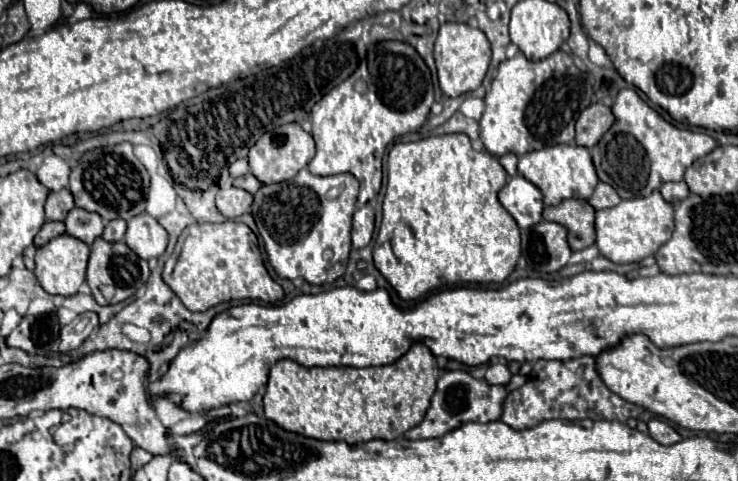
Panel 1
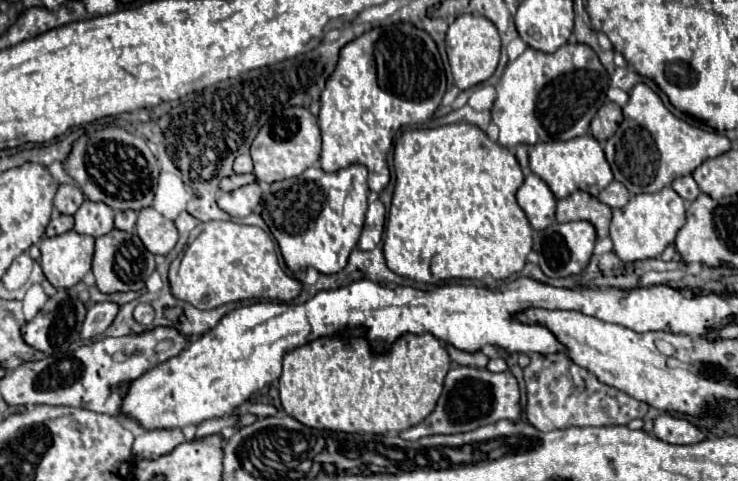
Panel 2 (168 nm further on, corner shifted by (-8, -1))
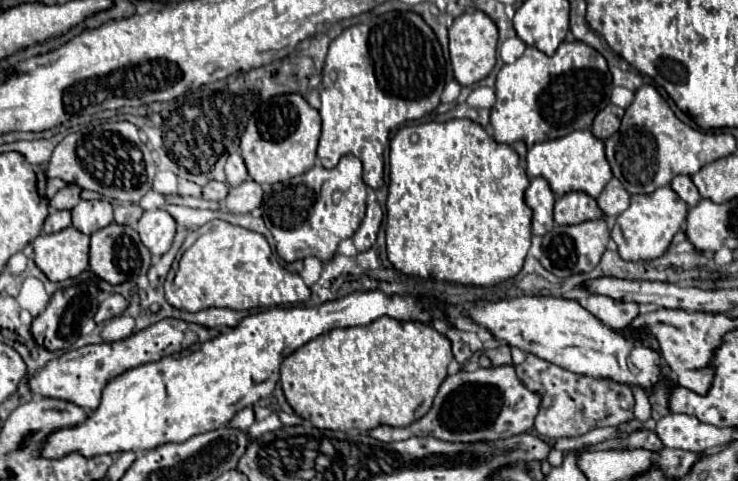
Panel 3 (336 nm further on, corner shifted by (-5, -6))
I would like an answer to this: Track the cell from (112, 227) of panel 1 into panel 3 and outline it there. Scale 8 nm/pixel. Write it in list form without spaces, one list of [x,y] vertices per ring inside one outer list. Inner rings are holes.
[[[121,203],[119,207],[115,207],[115,223],[117,225],[129,225],[135,227],[139,217],[141,217],[143,209],[135,203]]]

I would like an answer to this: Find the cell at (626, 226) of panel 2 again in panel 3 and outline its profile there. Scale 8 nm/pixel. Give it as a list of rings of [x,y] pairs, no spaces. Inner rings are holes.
[[[661,187],[653,195],[633,195],[629,209],[617,217],[621,235],[625,239],[617,241],[621,259],[649,261],[661,257],[669,249],[673,235],[681,231],[685,217],[687,217],[687,205],[683,199],[677,197],[677,193],[671,187]]]

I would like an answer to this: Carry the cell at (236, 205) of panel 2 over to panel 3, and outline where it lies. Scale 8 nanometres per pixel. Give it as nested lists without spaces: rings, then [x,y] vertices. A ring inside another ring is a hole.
[[[247,179],[245,183],[231,187],[229,195],[223,201],[223,207],[231,213],[237,215],[245,215],[251,213],[253,209],[257,209],[263,201],[263,189],[259,183],[255,183],[253,179]]]

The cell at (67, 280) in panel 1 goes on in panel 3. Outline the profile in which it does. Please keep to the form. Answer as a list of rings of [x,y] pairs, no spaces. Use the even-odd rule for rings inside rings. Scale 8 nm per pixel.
[[[67,227],[65,231],[53,235],[39,235],[33,241],[33,247],[35,247],[35,265],[47,275],[49,281],[75,279],[89,269],[89,237],[81,235],[75,227]]]

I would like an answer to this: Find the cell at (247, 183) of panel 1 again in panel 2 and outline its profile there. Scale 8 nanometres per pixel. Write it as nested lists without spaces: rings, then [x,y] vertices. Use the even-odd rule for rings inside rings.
[[[232,174],[232,176],[220,180],[220,190],[230,192],[230,190],[236,190],[236,188],[240,188],[240,186],[244,186],[244,184],[254,182],[254,180],[256,180],[256,178],[254,178],[252,174]]]

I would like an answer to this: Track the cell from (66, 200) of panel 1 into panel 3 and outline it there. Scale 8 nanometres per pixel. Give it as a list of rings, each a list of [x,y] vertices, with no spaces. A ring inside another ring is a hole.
[[[69,185],[69,187],[61,189],[61,191],[57,191],[55,197],[51,199],[51,207],[53,209],[67,209],[67,211],[71,211],[79,203],[79,191],[81,189],[75,187],[75,185]]]

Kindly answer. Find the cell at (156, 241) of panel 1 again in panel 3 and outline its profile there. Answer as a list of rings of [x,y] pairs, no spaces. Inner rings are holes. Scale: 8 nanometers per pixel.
[[[163,209],[145,211],[137,223],[137,233],[141,237],[141,243],[153,255],[161,257],[171,249],[175,237],[175,219]]]

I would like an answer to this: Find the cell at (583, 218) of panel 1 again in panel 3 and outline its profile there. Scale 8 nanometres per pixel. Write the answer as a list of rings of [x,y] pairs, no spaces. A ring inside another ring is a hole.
[[[571,191],[555,201],[555,223],[559,225],[577,225],[591,219],[601,219],[603,211],[597,201],[585,193]]]

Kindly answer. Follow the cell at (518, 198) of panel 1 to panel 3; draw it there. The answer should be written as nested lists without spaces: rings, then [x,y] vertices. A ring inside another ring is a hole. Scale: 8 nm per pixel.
[[[535,177],[527,191],[525,191],[525,203],[533,211],[533,235],[545,235],[553,227],[553,203],[555,195],[549,189],[549,183],[545,179]]]

